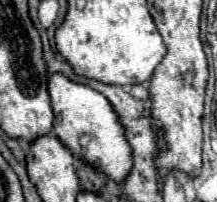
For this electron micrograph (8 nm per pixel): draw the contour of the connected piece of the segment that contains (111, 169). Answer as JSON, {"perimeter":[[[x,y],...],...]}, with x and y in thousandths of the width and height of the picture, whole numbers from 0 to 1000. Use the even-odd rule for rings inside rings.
{"perimeter":[[[240,366],[221,396],[221,446],[249,545],[249,634],[240,634],[249,668],[313,723],[341,723],[332,752],[350,782],[387,782],[406,812],[461,792],[470,851],[498,881],[562,901],[608,832],[608,772],[599,772],[599,723],[571,683],[571,634],[562,614],[544,614],[544,584],[507,535],[507,505],[461,455],[424,446],[415,426],[359,416],[295,366]],[[378,663],[415,663],[415,713],[396,752],[369,723]]]}

